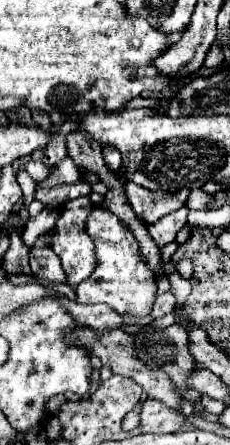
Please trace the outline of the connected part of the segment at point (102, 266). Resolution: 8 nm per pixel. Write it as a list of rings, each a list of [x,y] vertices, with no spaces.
[[[103,207],[93,208],[87,220],[87,232],[95,242],[97,268],[77,286],[77,296],[81,298],[81,304],[105,302],[121,316],[147,316],[155,300],[157,284],[153,272],[145,266],[145,260],[139,254],[139,246],[133,240],[133,234],[123,228],[123,222],[117,216]]]

